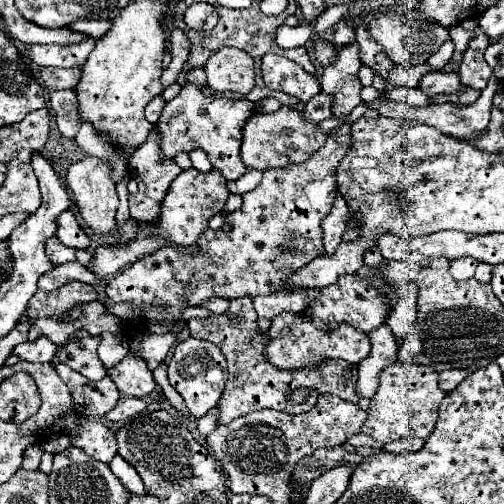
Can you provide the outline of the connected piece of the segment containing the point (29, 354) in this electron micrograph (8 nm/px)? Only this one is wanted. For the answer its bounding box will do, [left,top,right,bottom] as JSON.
[13,336,57,362]

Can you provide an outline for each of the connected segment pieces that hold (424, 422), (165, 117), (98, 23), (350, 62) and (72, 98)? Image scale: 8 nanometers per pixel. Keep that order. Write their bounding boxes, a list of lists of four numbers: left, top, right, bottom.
[[361,362,445,444],[155,68,255,180],[71,20,111,40],[321,42,361,116],[49,90,79,138]]

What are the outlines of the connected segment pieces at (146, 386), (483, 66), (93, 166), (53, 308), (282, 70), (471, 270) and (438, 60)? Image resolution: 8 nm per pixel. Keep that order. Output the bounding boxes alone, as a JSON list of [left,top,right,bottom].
[[107,354,157,398],[459,26,493,90],[65,156,119,236],[27,282,97,320],[261,54,319,102],[451,258,477,280],[427,38,455,70]]

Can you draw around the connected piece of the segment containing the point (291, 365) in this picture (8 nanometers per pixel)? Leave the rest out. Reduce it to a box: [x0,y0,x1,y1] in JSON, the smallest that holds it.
[265,312,371,370]

